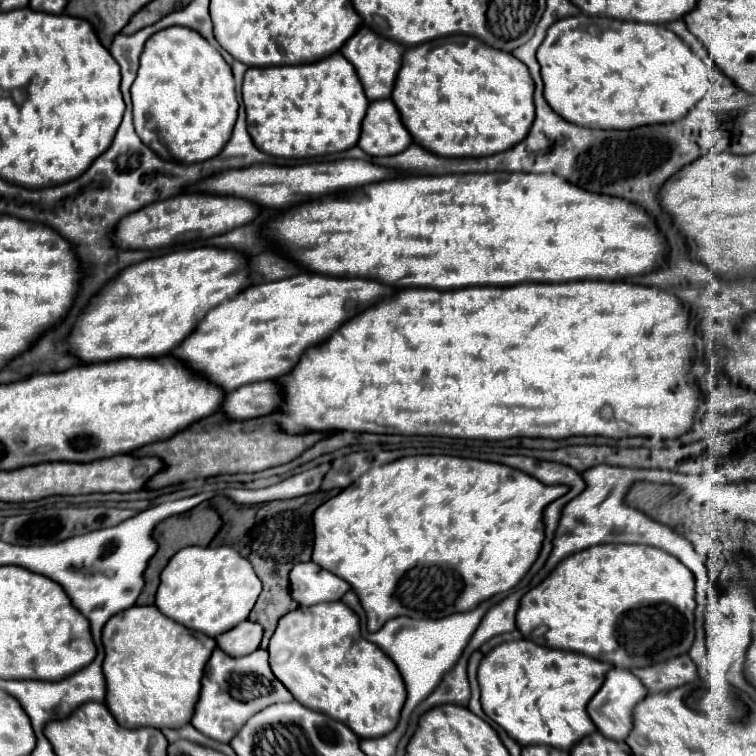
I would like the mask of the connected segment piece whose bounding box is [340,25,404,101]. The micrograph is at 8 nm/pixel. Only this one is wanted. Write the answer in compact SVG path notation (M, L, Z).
M360 25L360 29L342 45L342 55L350 59L350 63L356 67L358 77L362 81L362 87L366 91L366 97L370 101L374 99L386 99L390 97L390 91L394 87L394 79L398 75L398 67L402 65L402 53L404 47L400 43L394 43L390 39L384 39L382 35L374 33L370 27Z

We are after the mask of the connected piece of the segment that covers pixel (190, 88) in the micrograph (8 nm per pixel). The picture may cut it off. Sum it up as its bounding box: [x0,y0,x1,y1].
[130,25,238,163]

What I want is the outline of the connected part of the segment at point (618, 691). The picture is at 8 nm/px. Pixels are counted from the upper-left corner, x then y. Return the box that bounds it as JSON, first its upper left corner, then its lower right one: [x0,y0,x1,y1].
[588,669,648,741]

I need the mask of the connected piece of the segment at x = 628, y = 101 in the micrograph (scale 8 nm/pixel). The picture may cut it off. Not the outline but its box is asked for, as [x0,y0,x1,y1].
[538,15,710,129]

